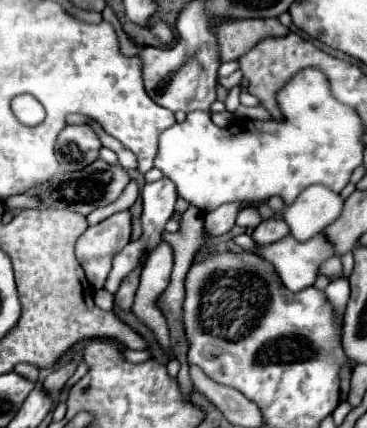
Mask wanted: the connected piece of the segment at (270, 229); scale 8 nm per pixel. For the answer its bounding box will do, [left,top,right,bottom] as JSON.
[253,218,289,244]

